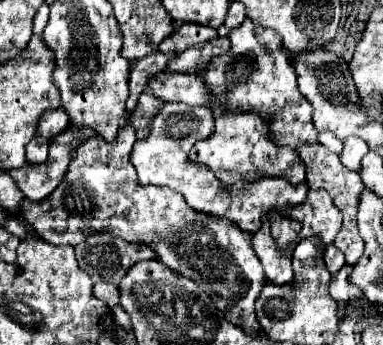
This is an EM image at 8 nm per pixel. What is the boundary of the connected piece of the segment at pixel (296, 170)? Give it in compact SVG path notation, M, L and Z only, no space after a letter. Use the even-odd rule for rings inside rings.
M250 112L220 116L216 120L214 134L206 140L196 142L190 152L190 158L210 166L210 170L216 174L222 186L230 186L238 180L252 180L262 176L286 178L292 186L298 186L304 182L304 174L306 174L304 162L300 160L298 152L278 146L274 138L270 138L270 128L262 122L262 118Z

